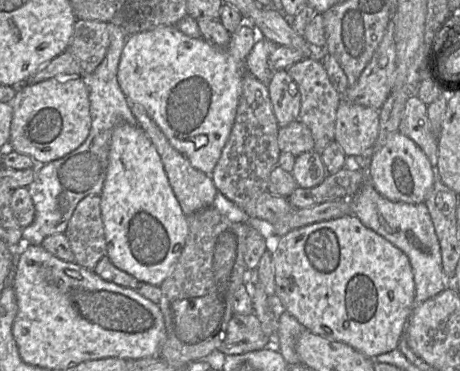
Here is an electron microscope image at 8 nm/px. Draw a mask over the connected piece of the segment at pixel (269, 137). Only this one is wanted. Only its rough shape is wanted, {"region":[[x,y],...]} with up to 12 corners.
{"region":[[246,70],[211,173],[243,211],[281,153],[268,86]]}

